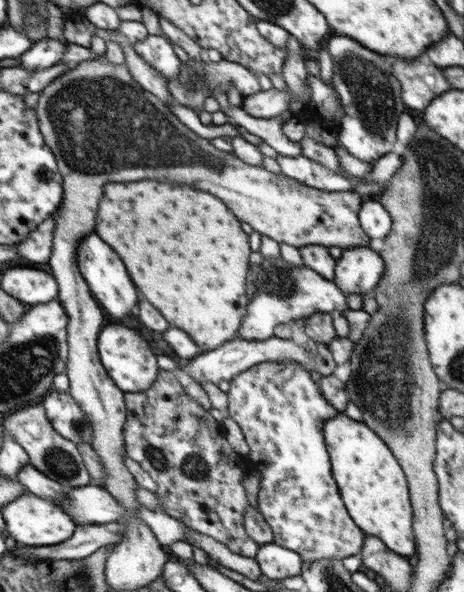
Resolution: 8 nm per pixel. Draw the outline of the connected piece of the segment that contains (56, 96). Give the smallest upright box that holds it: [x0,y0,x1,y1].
[35,55,370,512]

